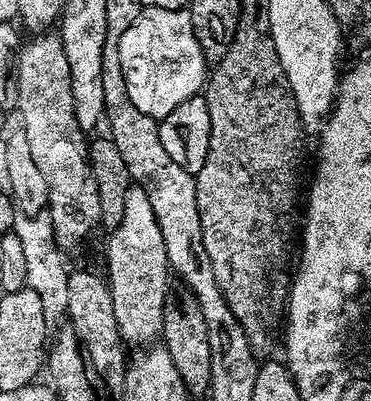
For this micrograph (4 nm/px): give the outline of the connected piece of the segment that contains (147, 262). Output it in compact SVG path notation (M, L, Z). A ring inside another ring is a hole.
M131 186L124 201L124 217L107 237L106 278L118 330L123 342L138 345L134 347L149 346L161 336L163 303L170 289L170 268L160 225L142 188Z

